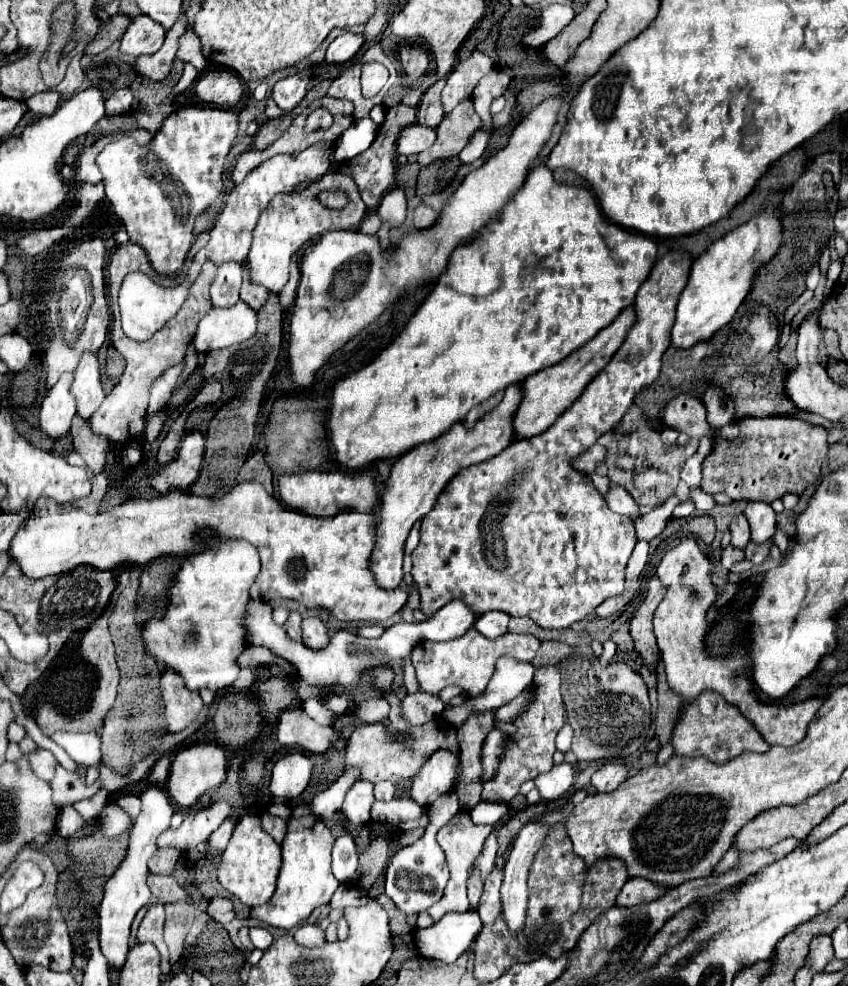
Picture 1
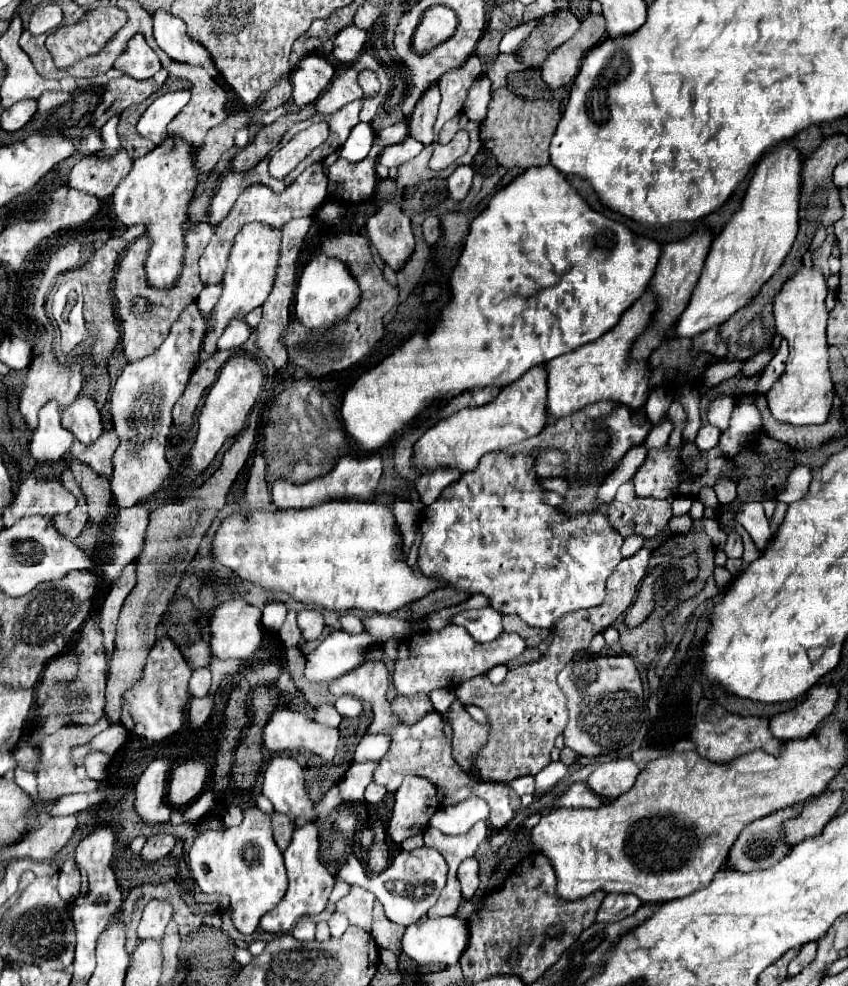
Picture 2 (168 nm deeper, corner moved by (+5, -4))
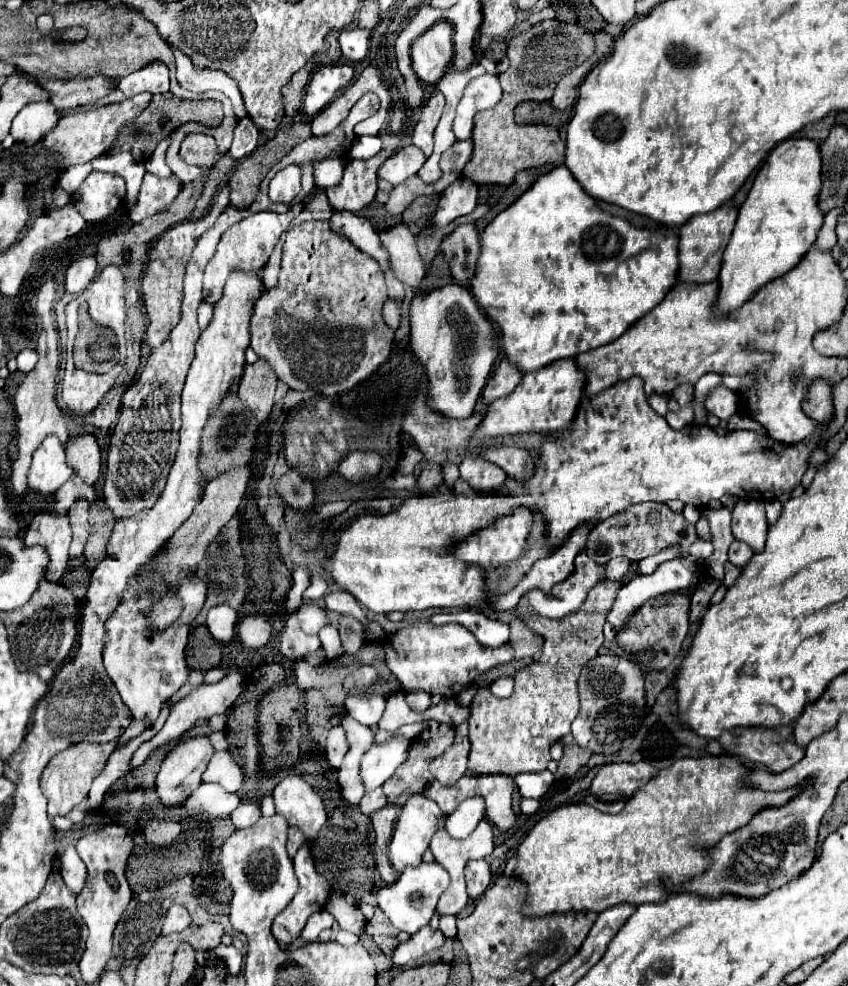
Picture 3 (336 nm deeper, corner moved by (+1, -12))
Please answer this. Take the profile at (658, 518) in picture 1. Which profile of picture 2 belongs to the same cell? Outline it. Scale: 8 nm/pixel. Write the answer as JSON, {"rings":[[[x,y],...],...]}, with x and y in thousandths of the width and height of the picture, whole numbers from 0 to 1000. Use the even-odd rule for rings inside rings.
{"rings":[[[744,543],[744,545],[739,545],[739,547],[735,549],[732,563],[735,563],[735,565],[749,563],[749,561],[751,561],[751,559],[758,555],[758,551],[761,551],[761,545],[756,545],[756,543]]]}

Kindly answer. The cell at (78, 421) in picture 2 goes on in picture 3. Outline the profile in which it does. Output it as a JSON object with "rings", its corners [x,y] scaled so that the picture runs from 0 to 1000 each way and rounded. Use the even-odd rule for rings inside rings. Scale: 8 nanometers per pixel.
{"rings":[[[98,441],[79,449],[79,468],[84,476],[103,490],[112,492],[119,476],[119,455],[110,441]]]}

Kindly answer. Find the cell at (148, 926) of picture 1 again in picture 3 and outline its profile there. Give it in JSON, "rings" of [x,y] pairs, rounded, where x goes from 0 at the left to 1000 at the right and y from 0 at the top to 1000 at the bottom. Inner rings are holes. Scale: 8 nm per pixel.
{"rings":[[[204,918],[204,920],[197,924],[195,936],[192,936],[192,948],[211,946],[211,944],[221,942],[223,938],[225,938],[225,928],[223,928],[223,924],[221,924],[216,918]]]}

